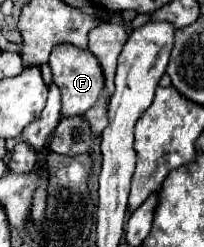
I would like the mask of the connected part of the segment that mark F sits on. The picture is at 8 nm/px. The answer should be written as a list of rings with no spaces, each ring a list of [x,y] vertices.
[[[63,43],[51,51],[49,65],[53,71],[53,81],[61,89],[61,115],[83,115],[101,99],[105,91],[105,75],[101,63],[89,49],[79,49],[69,43]]]

